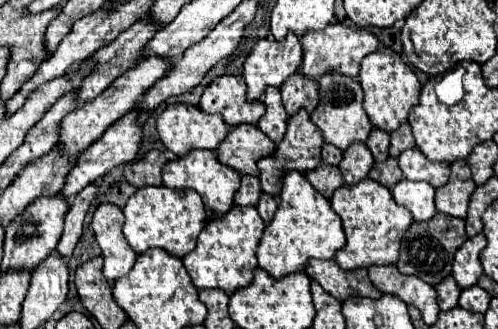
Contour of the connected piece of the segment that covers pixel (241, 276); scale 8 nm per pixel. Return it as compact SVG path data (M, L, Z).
M232 206L226 214L222 214L220 218L216 218L212 222L208 222L206 228L200 232L200 236L196 240L196 248L182 258L194 286L196 288L220 288L220 290L232 294L236 288L250 284L252 272L258 266L254 250L258 246L262 230L264 230L264 222L262 222L262 218L260 218L260 214L254 206Z

